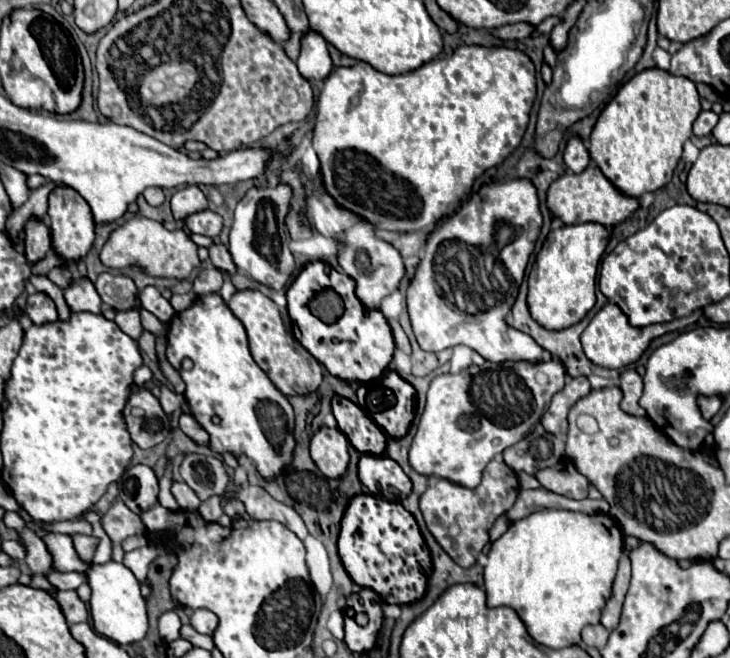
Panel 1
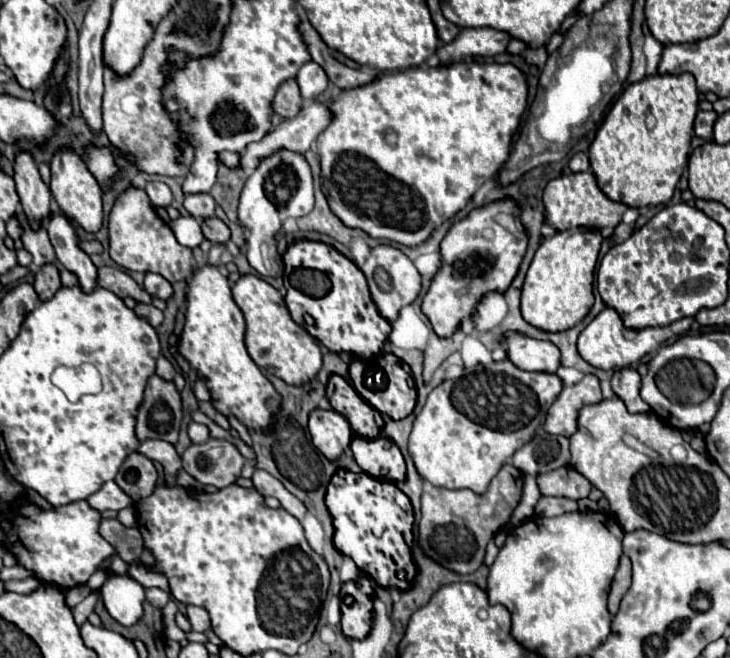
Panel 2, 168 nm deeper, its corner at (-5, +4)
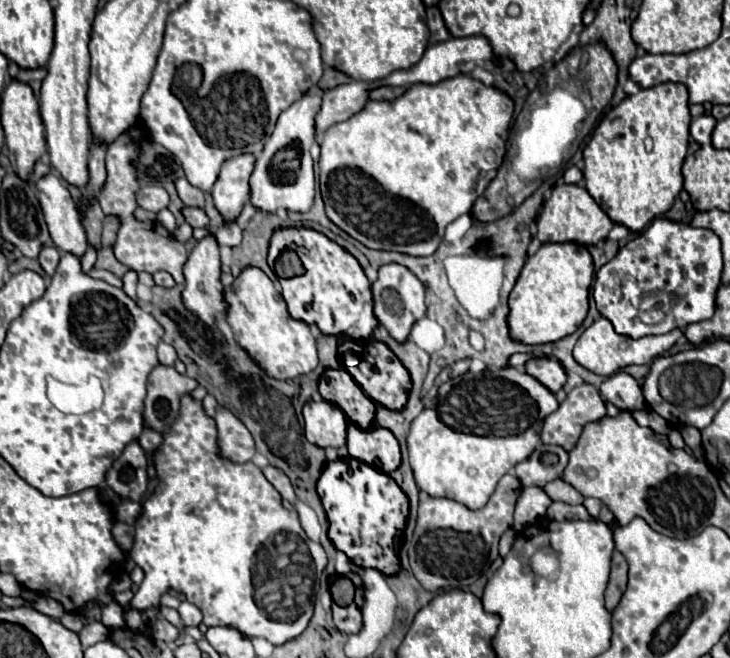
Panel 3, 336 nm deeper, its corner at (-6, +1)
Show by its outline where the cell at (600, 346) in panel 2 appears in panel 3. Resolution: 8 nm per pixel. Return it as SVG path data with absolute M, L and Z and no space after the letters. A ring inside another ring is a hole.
M599 318L579 336L579 340L575 344L575 350L573 350L573 358L583 368L587 368L587 370L591 370L595 374L611 376L619 368L625 368L629 364L649 364L649 362L653 362L657 356L667 352L677 342L677 338L681 338L681 336L683 336L683 332L677 328L673 332L667 332L667 334L661 334L661 336L643 336L641 338L641 346L621 346L627 338L617 334L613 330L613 324L607 318Z

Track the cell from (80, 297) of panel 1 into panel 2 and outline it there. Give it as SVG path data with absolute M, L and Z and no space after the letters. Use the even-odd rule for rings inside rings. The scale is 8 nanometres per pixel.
M56 213L50 217L46 229L48 229L50 241L54 245L56 257L62 263L62 267L66 267L78 277L78 285L86 293L94 291L98 287L98 281L96 281L98 269L90 261L90 257L78 247L74 225L62 213Z

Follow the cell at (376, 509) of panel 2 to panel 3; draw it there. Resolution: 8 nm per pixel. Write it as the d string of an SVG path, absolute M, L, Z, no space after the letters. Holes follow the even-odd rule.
M341 458L335 462L325 462L325 468L317 480L317 494L323 502L329 520L329 538L333 540L335 548L345 552L357 566L375 568L387 576L399 570L399 530L405 528L407 514L409 514L409 500L405 492L397 486L397 482L387 476L385 472L377 472L369 464L361 464L353 458Z

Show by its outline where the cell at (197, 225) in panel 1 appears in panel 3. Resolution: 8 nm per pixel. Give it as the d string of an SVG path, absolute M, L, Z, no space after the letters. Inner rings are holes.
M177 178L175 180L175 186L177 186L177 194L179 198L183 200L185 206L197 206L197 208L203 208L205 204L205 196L199 188L193 188L187 178Z

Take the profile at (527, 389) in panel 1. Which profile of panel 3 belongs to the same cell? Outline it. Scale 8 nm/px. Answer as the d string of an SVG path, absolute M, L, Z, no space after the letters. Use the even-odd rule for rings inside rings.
M503 368L485 374L467 372L441 384L437 406L423 410L411 424L407 436L409 462L417 486L429 496L443 496L465 504L469 510L479 510L495 492L497 482L521 460L527 460L539 444L539 432L549 414L557 410L555 396L527 372Z

